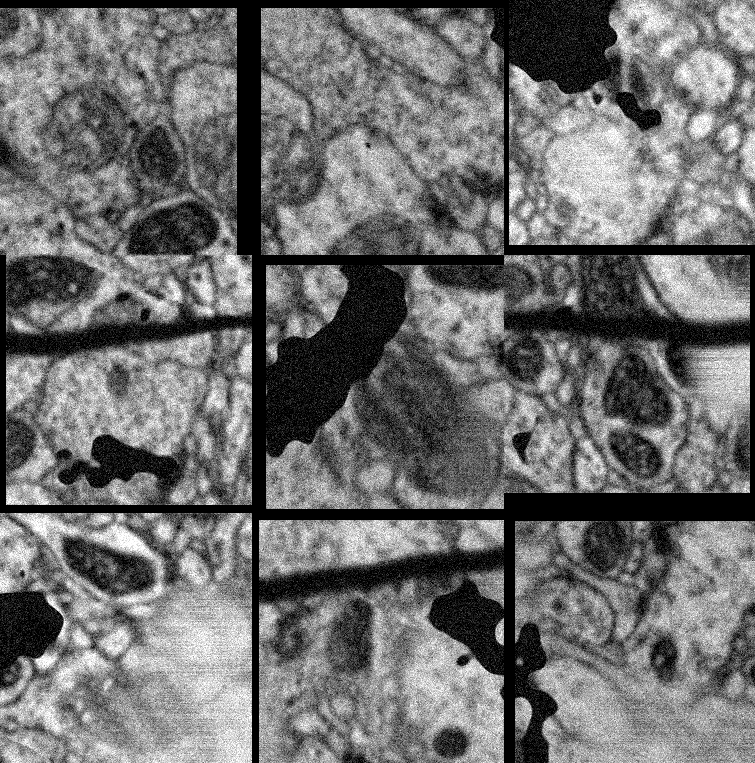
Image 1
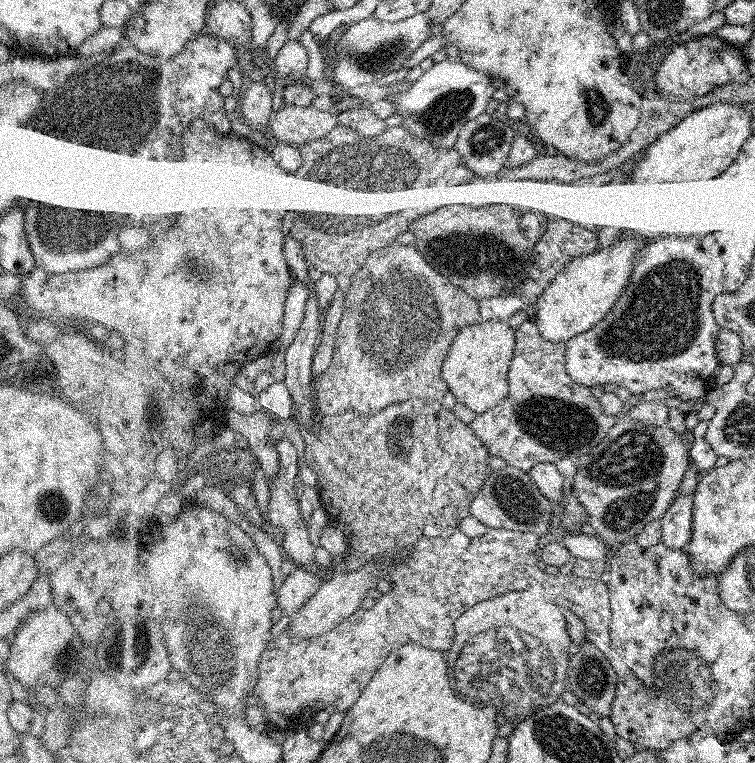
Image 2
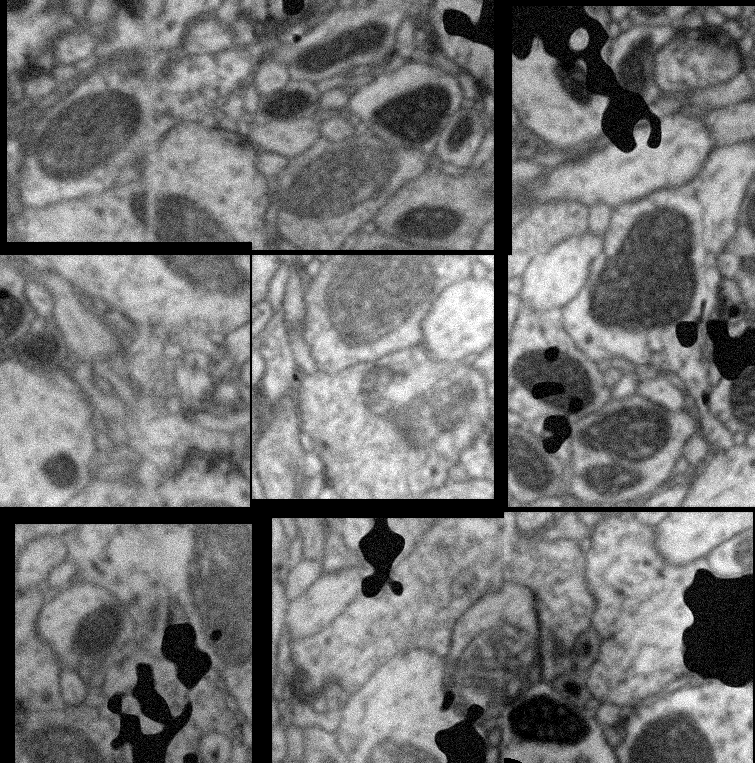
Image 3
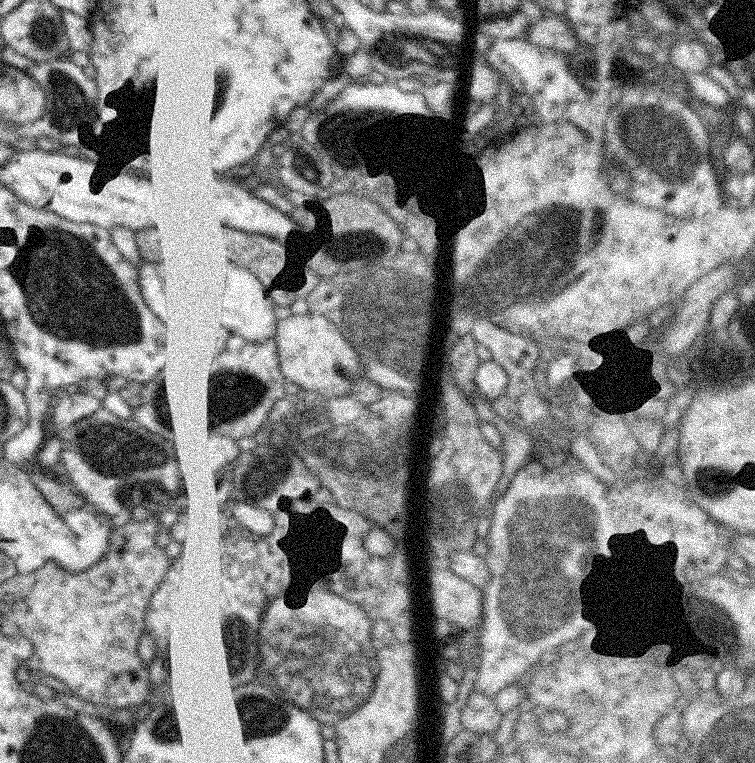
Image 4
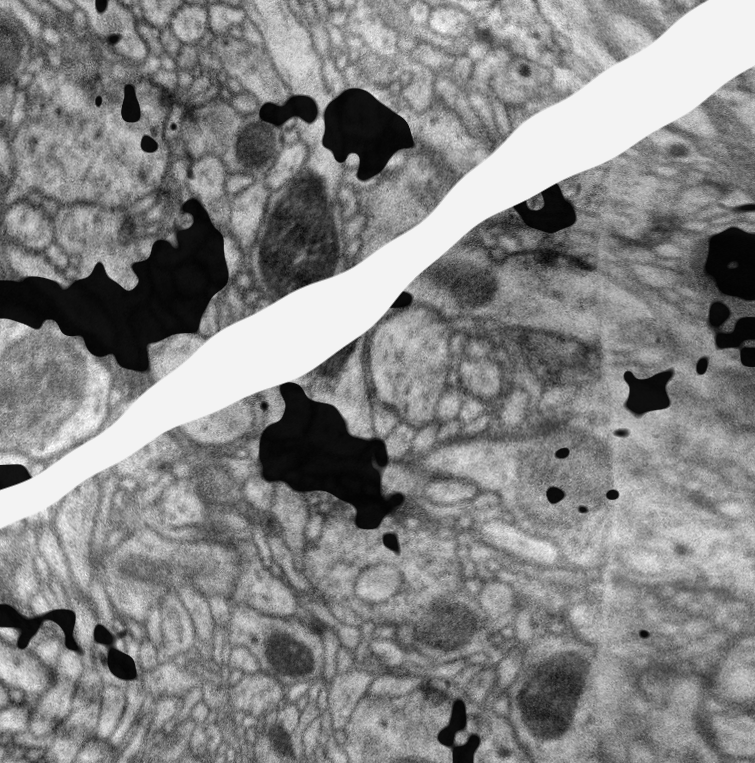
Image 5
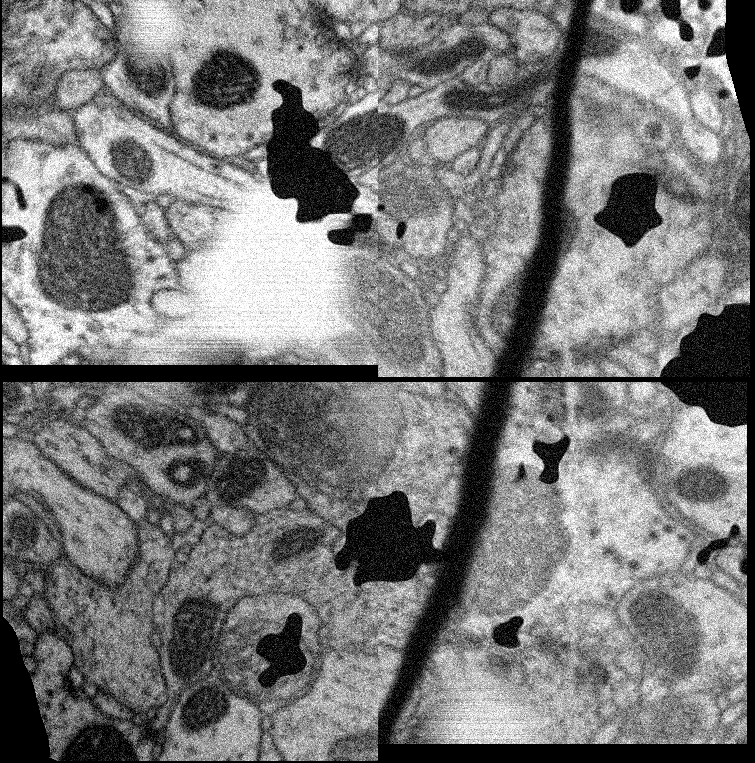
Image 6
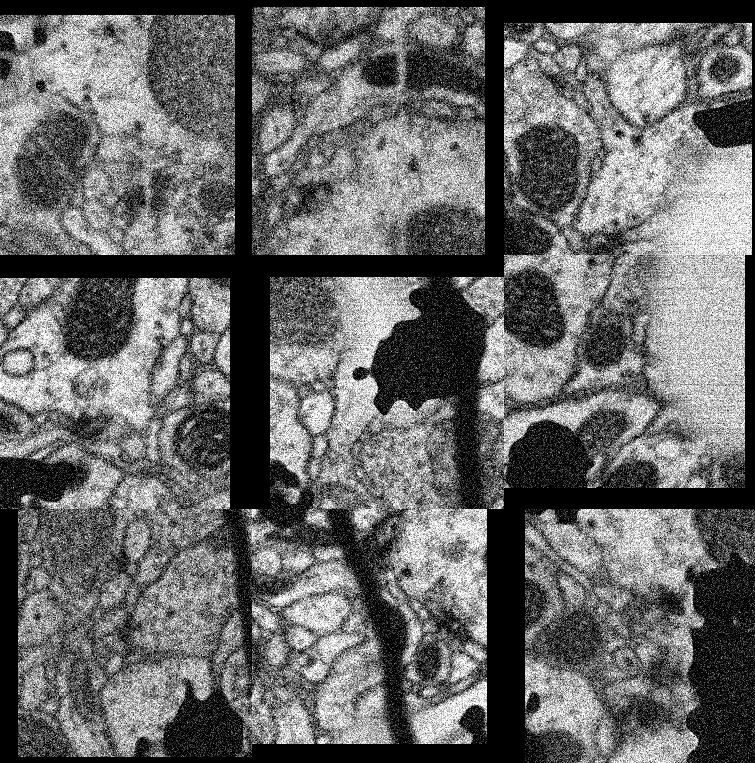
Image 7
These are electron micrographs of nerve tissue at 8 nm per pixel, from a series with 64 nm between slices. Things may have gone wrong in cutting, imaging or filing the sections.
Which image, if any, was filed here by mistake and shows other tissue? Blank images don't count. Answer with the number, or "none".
5

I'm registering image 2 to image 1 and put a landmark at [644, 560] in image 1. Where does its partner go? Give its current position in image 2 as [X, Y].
[617, 23]

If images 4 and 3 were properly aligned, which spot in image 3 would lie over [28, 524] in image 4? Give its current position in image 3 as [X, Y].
[702, 516]

